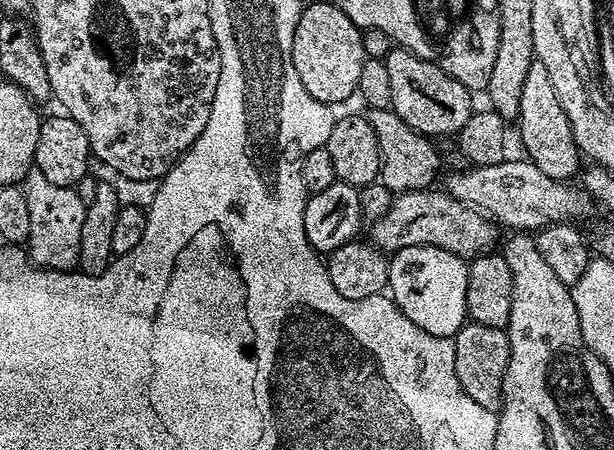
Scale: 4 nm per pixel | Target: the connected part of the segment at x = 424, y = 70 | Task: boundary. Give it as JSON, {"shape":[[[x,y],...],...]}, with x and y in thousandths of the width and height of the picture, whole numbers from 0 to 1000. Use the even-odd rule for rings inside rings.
{"shape":[[[645,102],[627,133],[640,196],[637,244],[674,291],[697,304],[741,304],[770,253],[769,204],[751,180],[731,171],[713,138],[679,127],[658,104]]]}

